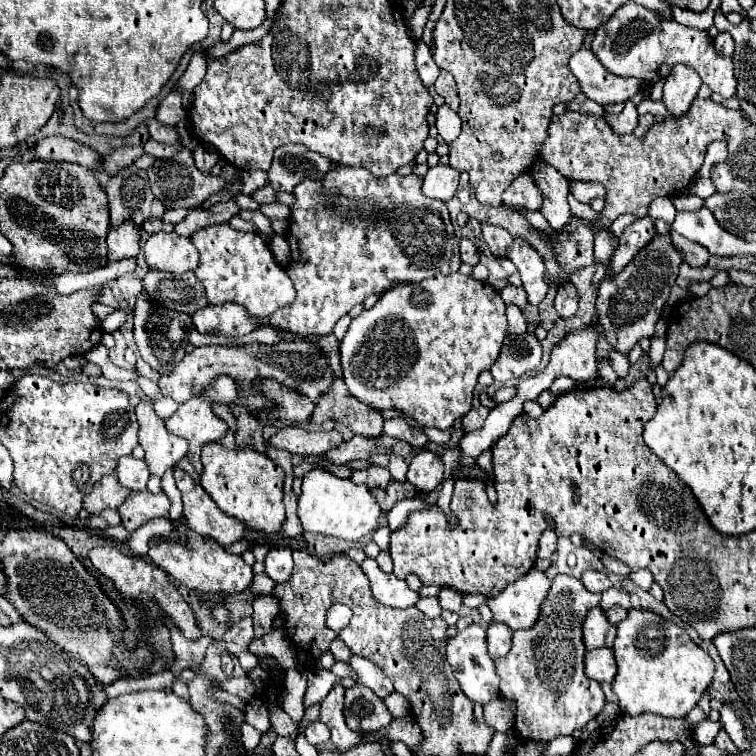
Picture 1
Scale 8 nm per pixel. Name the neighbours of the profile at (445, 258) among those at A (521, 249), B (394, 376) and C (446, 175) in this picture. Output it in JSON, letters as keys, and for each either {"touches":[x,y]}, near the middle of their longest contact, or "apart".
{"A":"apart","B":{"touches":[419,281]},"C":{"touches":[429,197]}}

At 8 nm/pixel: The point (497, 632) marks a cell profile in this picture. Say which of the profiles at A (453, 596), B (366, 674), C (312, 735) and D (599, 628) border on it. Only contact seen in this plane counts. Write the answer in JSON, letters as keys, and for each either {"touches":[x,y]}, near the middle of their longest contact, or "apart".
{"A":"apart","B":"apart","C":"apart","D":"apart"}

